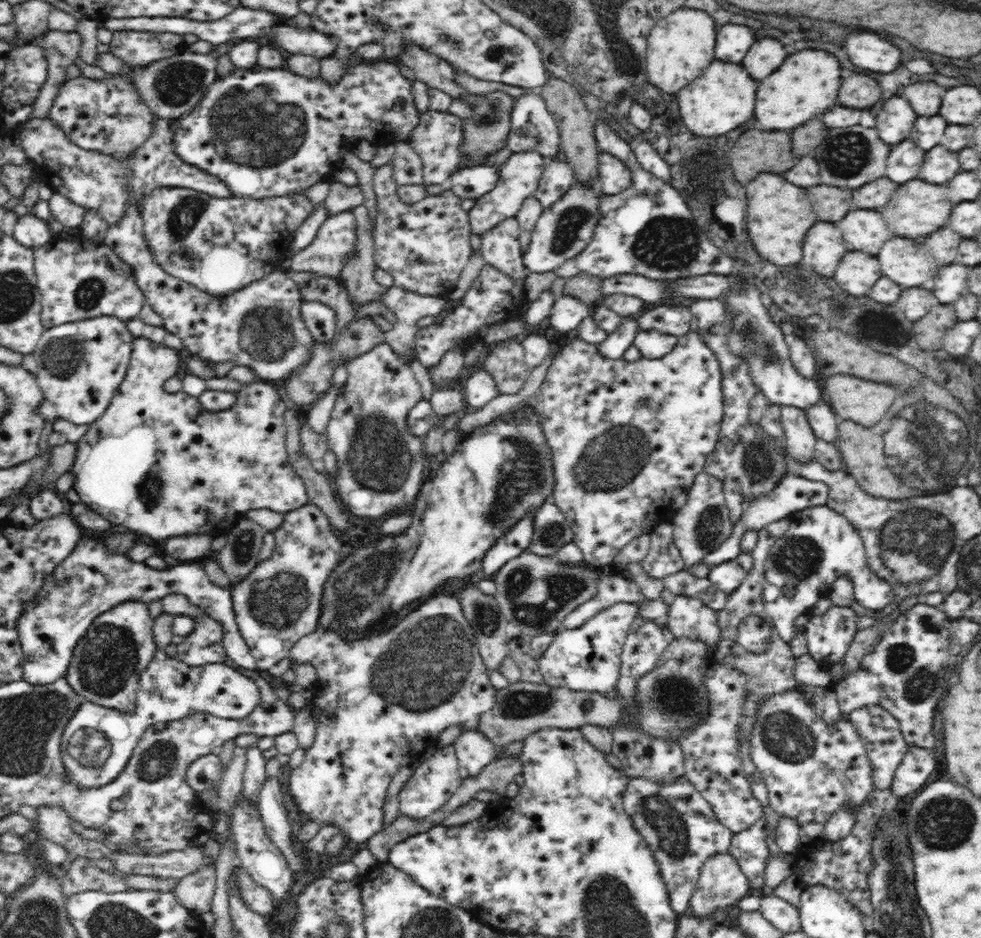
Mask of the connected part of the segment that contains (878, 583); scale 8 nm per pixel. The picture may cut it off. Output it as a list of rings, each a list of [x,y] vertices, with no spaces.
[[[827,505],[792,514],[788,531],[770,547],[764,567],[764,606],[780,640],[796,636],[794,620],[798,616],[811,618],[818,600],[830,600],[830,588],[837,578],[848,577],[852,581],[854,598],[868,611],[882,610],[892,602],[891,583],[870,570],[865,552],[859,532],[843,514]]]

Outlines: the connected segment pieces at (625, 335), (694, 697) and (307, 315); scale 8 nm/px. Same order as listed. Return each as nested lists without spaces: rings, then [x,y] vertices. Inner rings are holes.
[[[636,317],[624,318],[620,326],[597,345],[597,350],[606,358],[623,358],[626,350],[633,345],[636,333],[640,331],[642,330]]]
[[[669,638],[669,645],[657,660],[651,671],[645,673],[643,677],[637,678],[637,726],[645,731],[645,734],[652,735],[656,739],[674,740],[682,738],[687,730],[696,727],[706,718],[710,708],[708,702],[708,691],[704,690],[702,683],[702,671],[700,666],[704,658],[710,651],[707,651],[706,644],[694,640],[682,638]]]
[[[304,301],[301,317],[316,342],[330,343],[340,330],[337,326],[336,311],[326,304]]]

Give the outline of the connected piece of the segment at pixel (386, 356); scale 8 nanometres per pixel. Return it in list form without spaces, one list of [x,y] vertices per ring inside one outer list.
[[[386,342],[353,358],[346,367],[348,371],[346,392],[336,397],[325,428],[329,448],[338,456],[340,466],[334,484],[350,513],[356,514],[356,517],[380,521],[410,511],[415,496],[419,496],[425,481],[422,476],[424,459],[427,457],[425,446],[422,446],[422,438],[416,438],[410,432],[406,422],[410,408],[414,408],[416,403],[422,400],[422,388],[412,373],[409,361],[400,358]]]

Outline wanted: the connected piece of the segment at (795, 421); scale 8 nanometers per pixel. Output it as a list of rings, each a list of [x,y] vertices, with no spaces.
[[[780,406],[781,423],[784,429],[782,438],[785,440],[785,448],[792,458],[800,462],[808,462],[816,458],[814,446],[816,435],[808,422],[805,409],[796,406]]]

